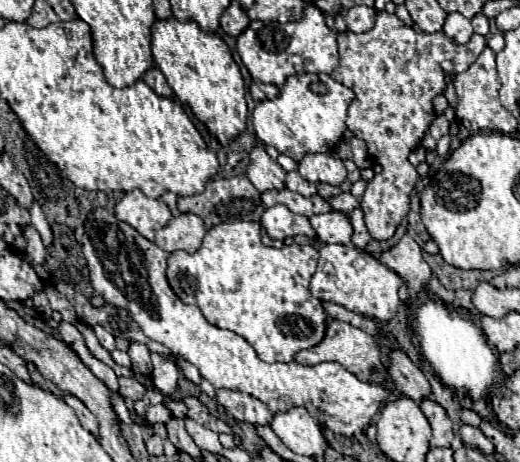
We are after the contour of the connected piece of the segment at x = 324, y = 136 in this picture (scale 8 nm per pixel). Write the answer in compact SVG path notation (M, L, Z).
M304 73L292 75L280 95L270 101L260 101L252 113L252 125L256 137L274 147L278 153L292 157L294 161L302 161L306 153L330 153L342 139L346 131L346 111L354 93L336 83L330 75L322 73Z

